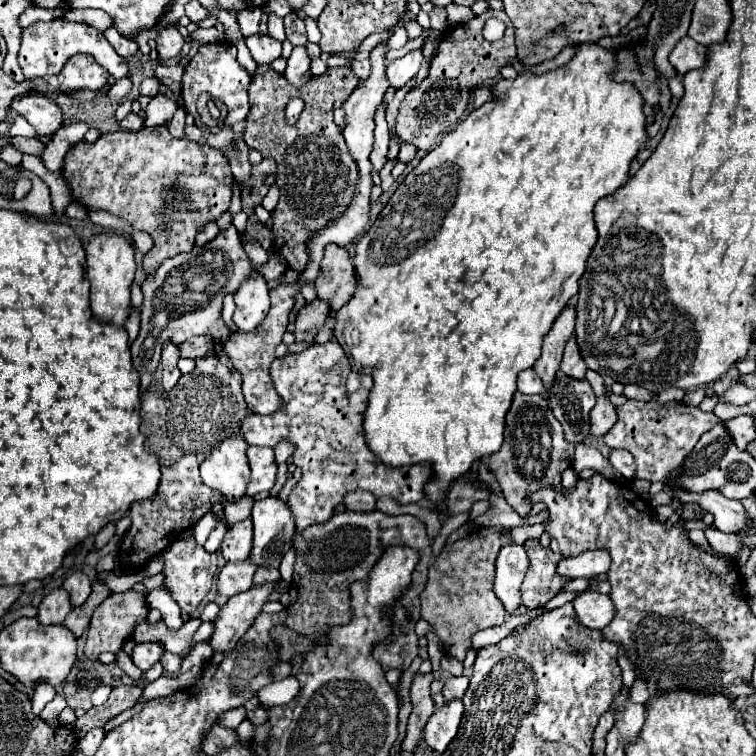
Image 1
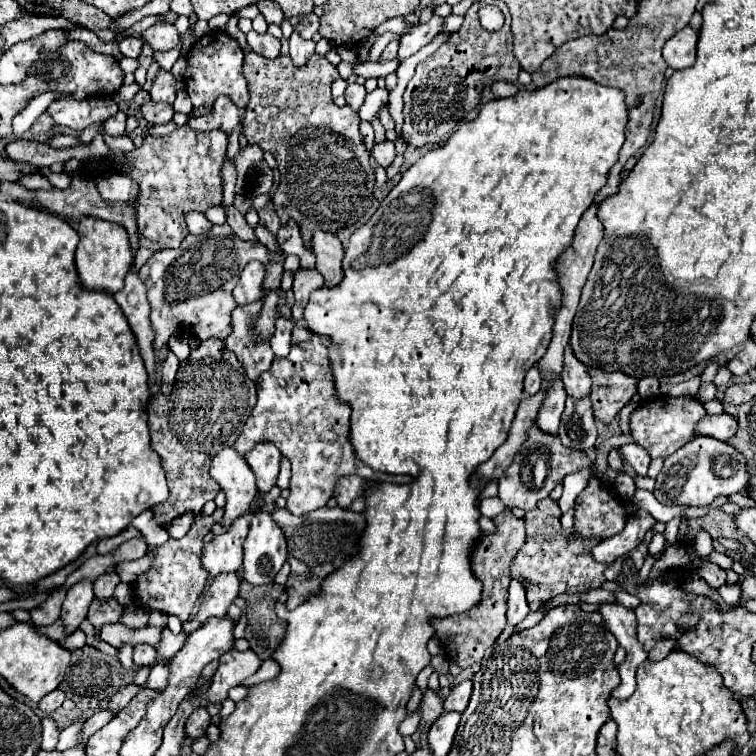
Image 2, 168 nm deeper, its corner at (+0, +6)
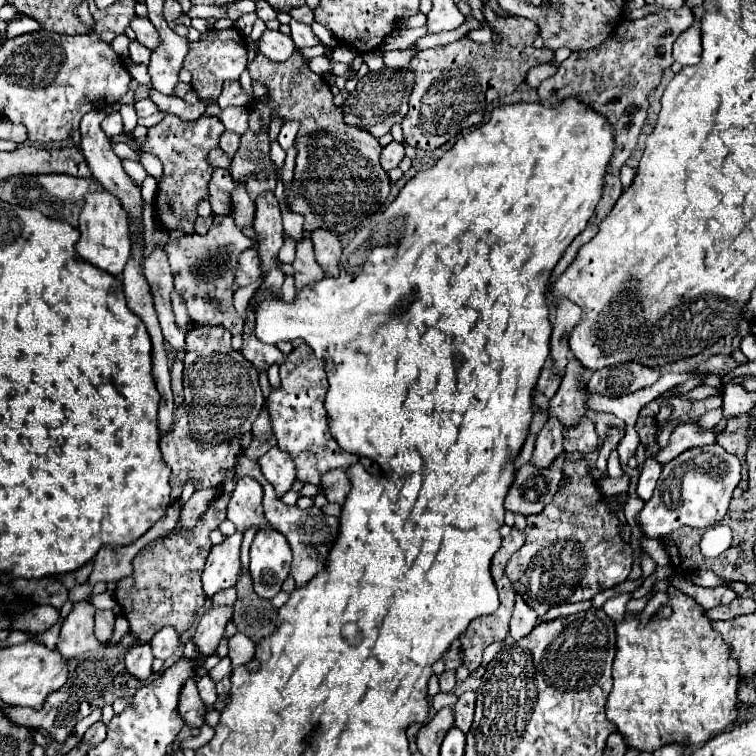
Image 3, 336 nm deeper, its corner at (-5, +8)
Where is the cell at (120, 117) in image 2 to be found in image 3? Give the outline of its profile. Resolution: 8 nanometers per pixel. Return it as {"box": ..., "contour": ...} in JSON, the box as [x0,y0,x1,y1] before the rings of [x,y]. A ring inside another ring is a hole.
{"box":[102,113,122,137],"contour":[[[108,113],[106,119],[102,121],[102,131],[104,131],[108,137],[120,135],[120,133],[122,133],[122,119],[120,119],[120,113]]]}

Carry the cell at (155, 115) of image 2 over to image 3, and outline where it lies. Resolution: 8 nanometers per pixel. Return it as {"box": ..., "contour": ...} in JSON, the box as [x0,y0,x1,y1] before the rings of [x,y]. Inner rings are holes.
{"box":[134,99,158,117],"contour":[[[140,99],[134,103],[134,109],[136,109],[136,115],[138,117],[148,117],[152,113],[158,113],[158,107],[150,101],[150,99]]]}

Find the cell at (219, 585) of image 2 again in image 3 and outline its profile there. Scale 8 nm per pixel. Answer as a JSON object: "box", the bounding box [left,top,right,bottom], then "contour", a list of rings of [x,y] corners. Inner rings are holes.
{"box":[192,607,232,657],"contour":[[[212,607],[202,615],[202,619],[196,627],[196,633],[192,637],[200,655],[210,657],[216,653],[224,627],[230,619],[232,619],[232,607]]]}

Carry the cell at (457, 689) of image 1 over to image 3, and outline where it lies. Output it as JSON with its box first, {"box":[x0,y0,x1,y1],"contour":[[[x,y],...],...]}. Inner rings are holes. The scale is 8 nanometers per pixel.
{"box":[454,691,476,733],"contour":[[[472,691],[468,693],[462,693],[454,705],[454,725],[462,731],[462,733],[468,733],[470,727],[472,727],[472,717],[474,717],[474,699],[476,695]]]}

